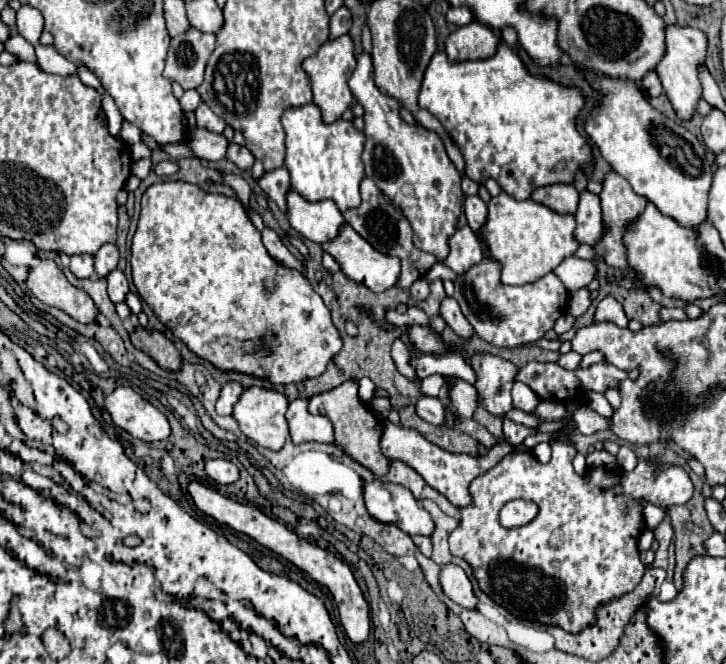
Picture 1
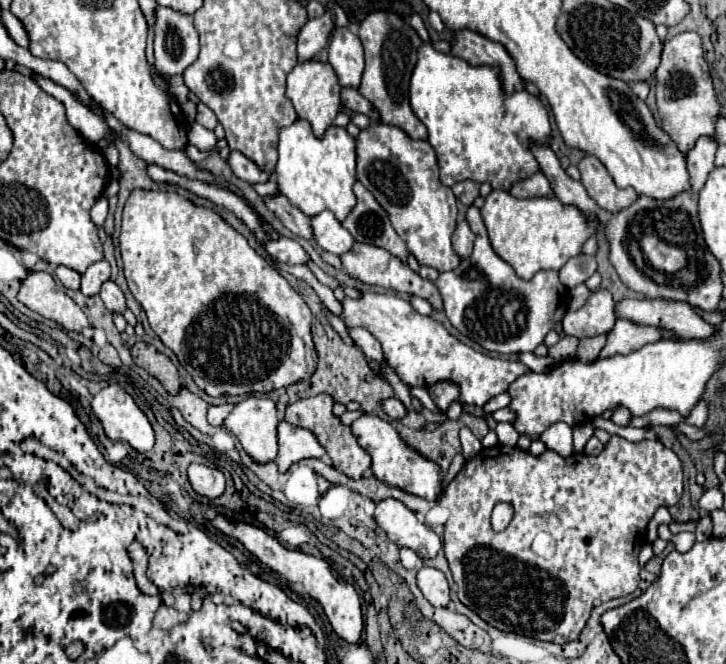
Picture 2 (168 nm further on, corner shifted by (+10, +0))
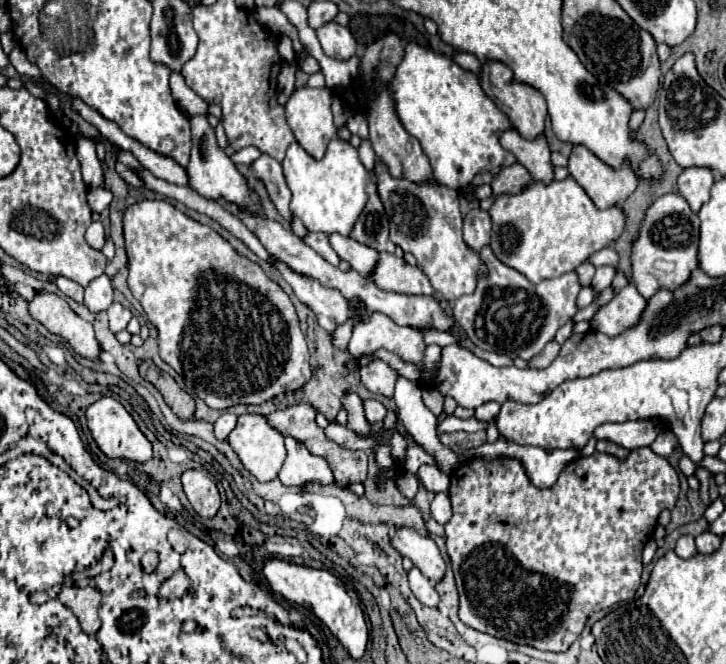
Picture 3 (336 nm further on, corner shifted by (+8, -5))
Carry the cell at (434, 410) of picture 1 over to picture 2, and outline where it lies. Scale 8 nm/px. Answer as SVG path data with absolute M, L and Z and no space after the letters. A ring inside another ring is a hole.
M394 397L386 399L386 403L382 403L382 409L386 411L386 415L388 415L390 419L400 419L400 417L406 415L404 405L402 405L398 399L394 399Z

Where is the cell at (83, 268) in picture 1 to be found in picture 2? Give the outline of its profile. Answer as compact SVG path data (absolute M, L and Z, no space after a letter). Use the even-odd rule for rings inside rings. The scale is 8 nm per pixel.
M56 267L56 277L60 279L60 283L68 289L80 289L80 273L68 269L68 267Z

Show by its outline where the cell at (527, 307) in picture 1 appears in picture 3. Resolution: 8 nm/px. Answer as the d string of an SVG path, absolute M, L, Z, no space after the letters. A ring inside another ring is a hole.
M488 246L480 250L480 258L486 266L486 274L478 276L476 290L470 296L460 296L452 302L454 320L460 324L468 340L482 350L510 358L534 358L554 338L556 330L578 312L576 296L582 286L578 284L576 272L532 284L514 268L502 264Z

